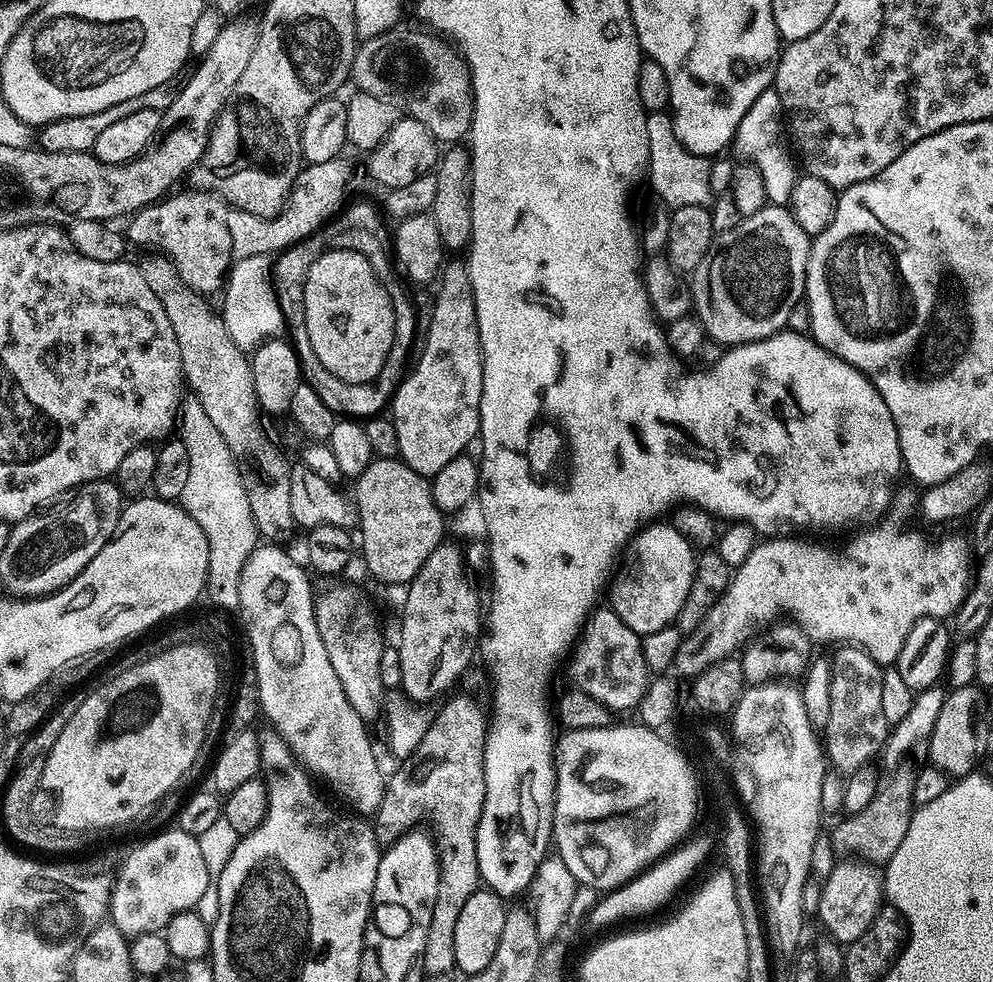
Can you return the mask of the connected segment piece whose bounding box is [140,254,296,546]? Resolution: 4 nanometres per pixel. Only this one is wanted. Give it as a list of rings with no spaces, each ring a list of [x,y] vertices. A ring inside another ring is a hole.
[[[152,254],[141,261],[143,277],[150,290],[162,302],[174,336],[178,341],[184,378],[230,447],[231,454],[240,466],[244,489],[250,499],[251,514],[257,533],[265,540],[285,545],[296,523],[290,505],[291,465],[287,464],[279,450],[268,440],[260,428],[260,407],[254,394],[252,367],[247,355],[235,346],[221,315],[206,304],[201,293],[186,286],[168,257]]]

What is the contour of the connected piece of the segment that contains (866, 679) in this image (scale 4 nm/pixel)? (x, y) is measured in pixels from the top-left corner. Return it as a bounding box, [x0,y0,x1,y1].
[822,646,890,778]

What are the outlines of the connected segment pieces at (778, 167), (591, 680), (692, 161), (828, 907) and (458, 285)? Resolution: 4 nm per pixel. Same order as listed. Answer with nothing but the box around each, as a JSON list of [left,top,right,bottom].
[[734,87,798,206],[568,606,650,713],[646,111,714,209],[818,862,884,946],[390,263,484,477]]

